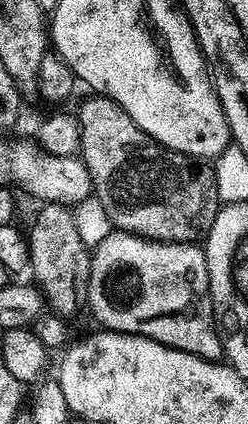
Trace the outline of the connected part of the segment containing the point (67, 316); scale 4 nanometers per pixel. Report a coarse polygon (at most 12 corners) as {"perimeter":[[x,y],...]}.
{"perimeter":[[65,204],[27,234],[31,278],[72,321],[88,302],[92,256]]}

